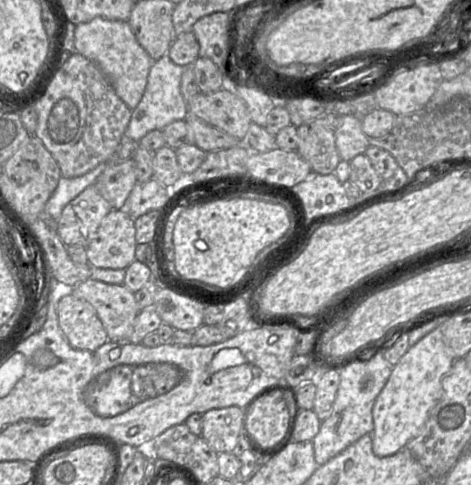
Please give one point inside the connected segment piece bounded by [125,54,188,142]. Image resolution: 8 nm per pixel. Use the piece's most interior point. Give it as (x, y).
(162, 103)

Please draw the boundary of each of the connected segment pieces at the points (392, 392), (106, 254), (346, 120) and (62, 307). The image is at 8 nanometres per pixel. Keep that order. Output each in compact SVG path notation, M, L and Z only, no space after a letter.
M440 326L414 346L409 347L376 398L372 409L374 429L371 433L373 453L378 457L392 456L404 449L424 426L429 412L442 395L442 378L449 372L454 359L443 342Z
M112 209L86 247L91 267L126 269L135 259L135 219L126 209Z
M344 115L342 124L335 128L335 144L341 160L350 161L355 156L365 153L370 146L368 137L361 127L361 117Z
M71 291L59 292L58 323L69 344L76 349L94 351L108 341L106 330L94 308L87 301L75 297Z

